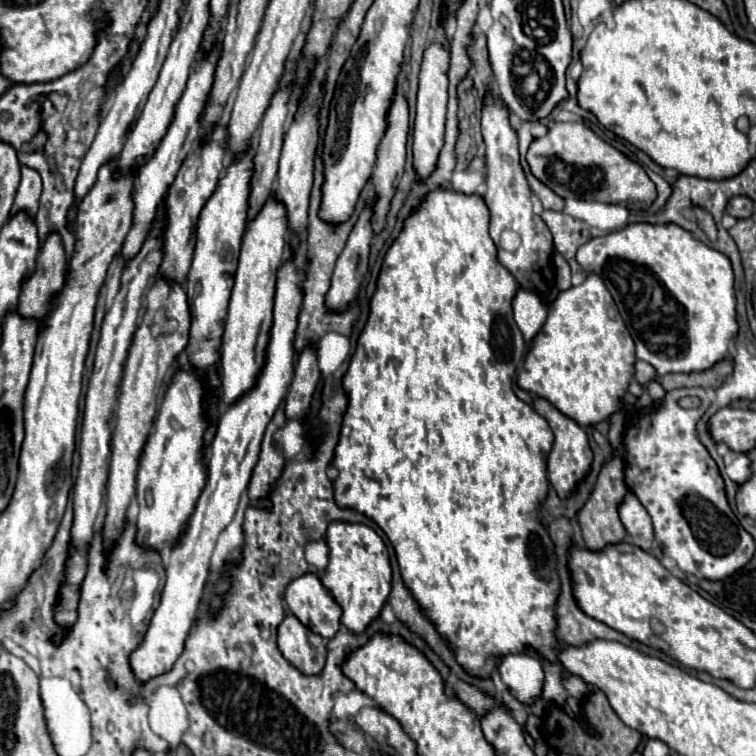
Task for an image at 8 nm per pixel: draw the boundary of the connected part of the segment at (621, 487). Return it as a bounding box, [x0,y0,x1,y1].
[577,409,627,549]

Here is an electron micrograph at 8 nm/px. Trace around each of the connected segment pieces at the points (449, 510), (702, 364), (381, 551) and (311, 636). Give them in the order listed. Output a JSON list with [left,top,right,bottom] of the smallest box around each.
[[331,187,587,705],[577,223,737,375],[321,521,391,633],[277,613,325,675]]

